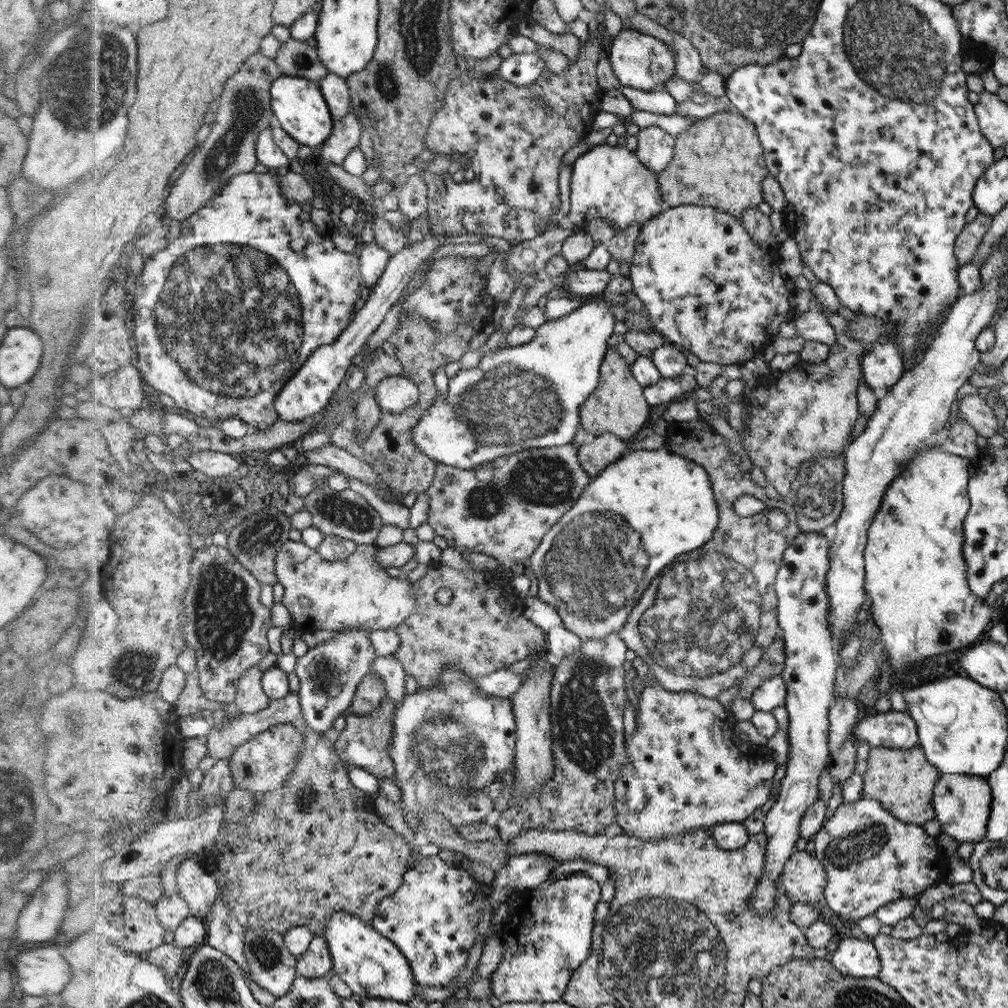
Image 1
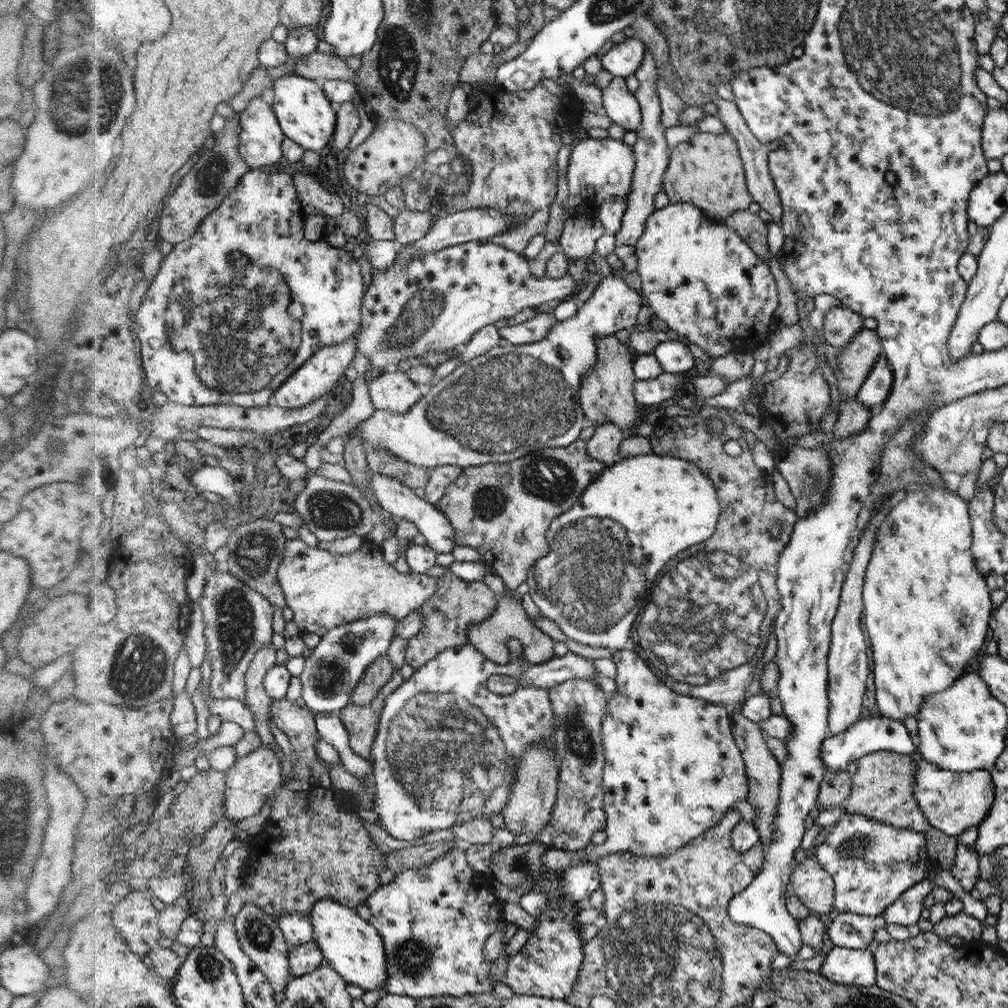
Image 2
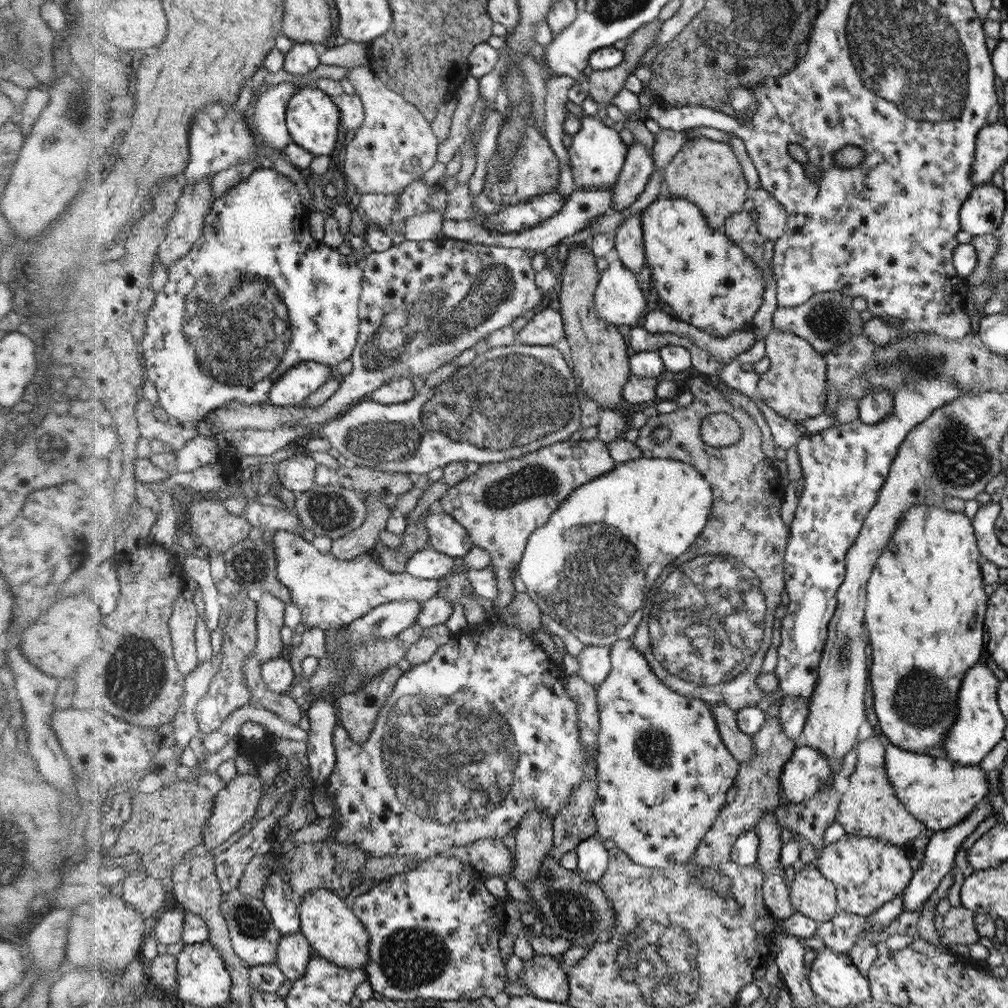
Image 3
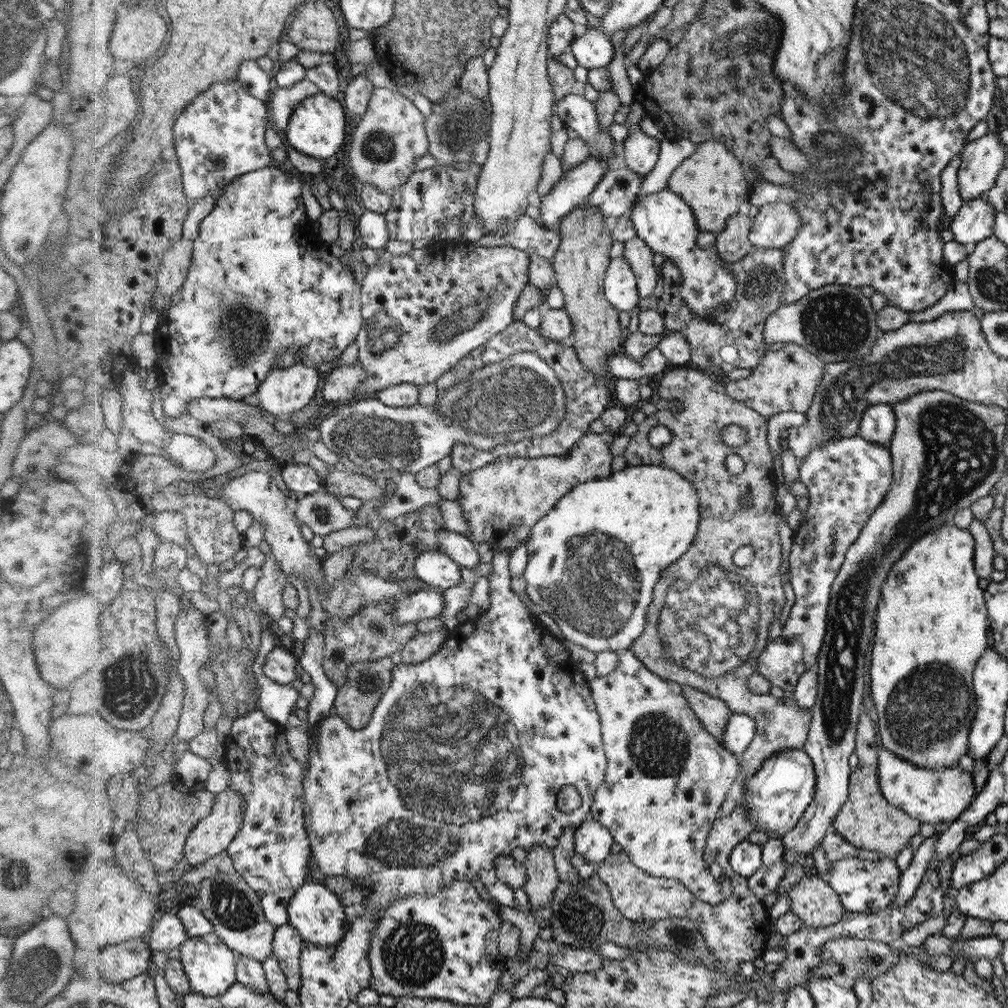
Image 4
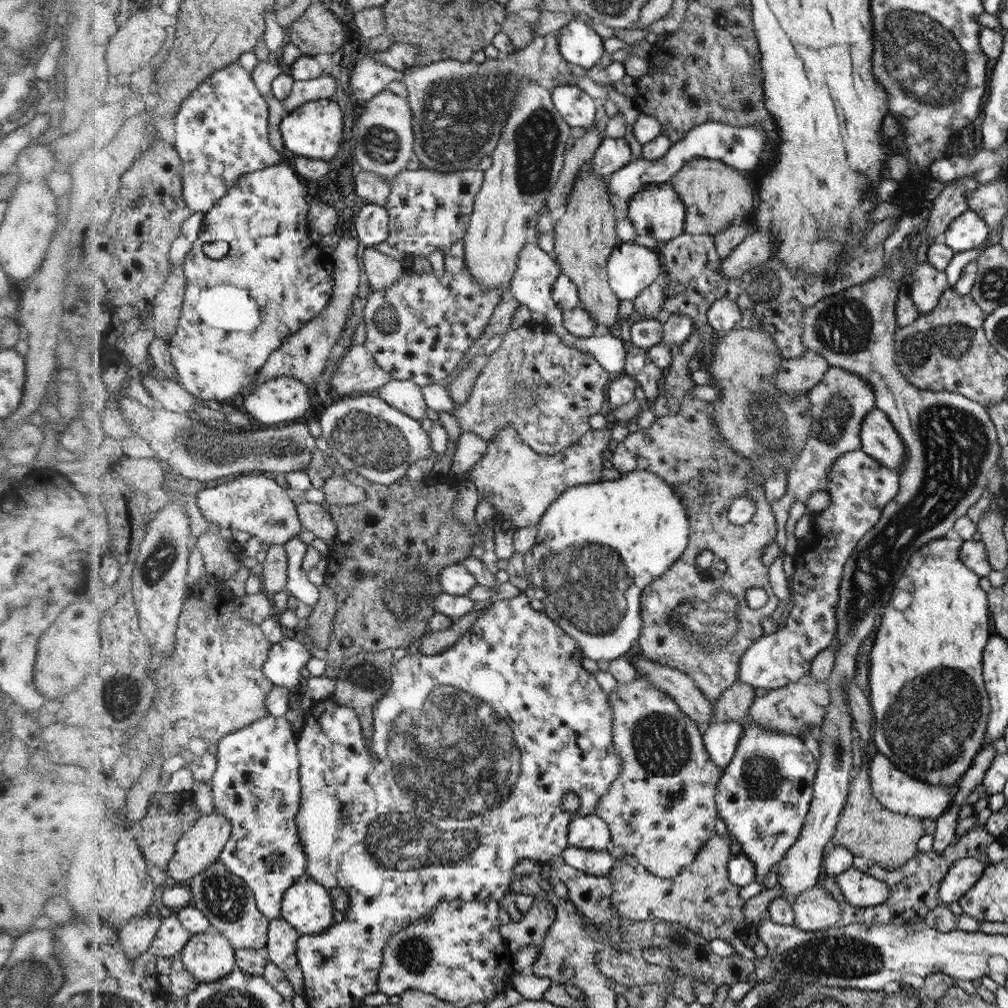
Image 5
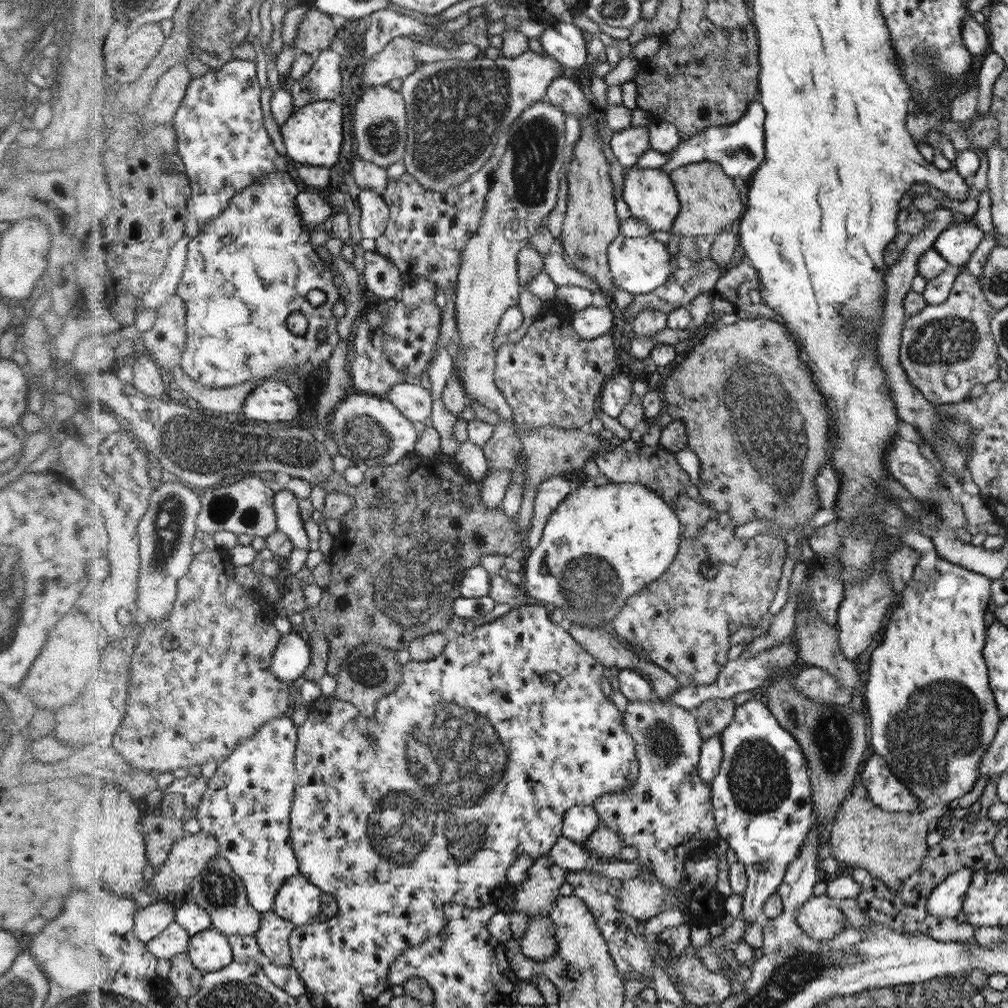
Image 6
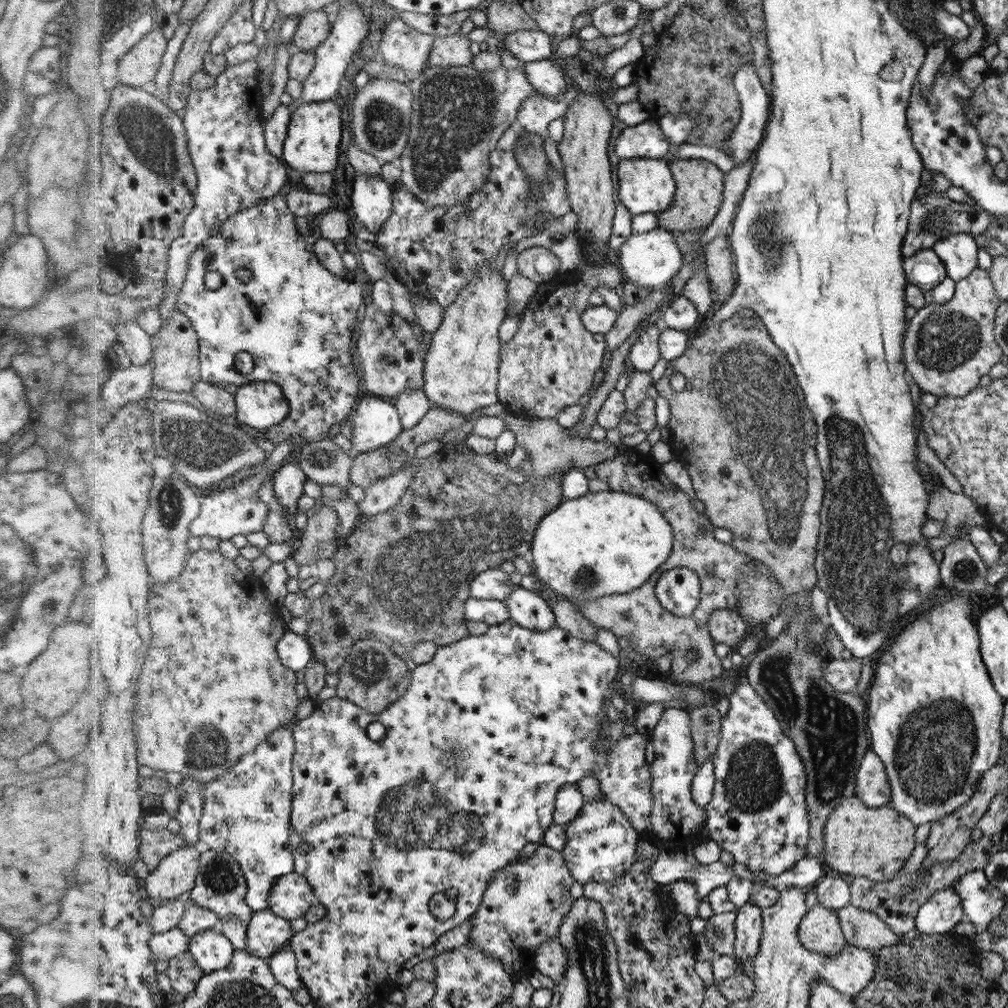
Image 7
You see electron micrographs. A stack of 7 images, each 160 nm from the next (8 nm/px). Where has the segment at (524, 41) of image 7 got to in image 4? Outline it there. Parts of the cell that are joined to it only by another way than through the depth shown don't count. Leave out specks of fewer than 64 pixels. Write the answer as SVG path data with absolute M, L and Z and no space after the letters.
M591 26L586 29L586 32L582 36L577 36L573 40L573 44L569 49L572 51L572 54L574 54L578 64L584 66L587 70L608 67L613 60L615 51L612 39L606 36L602 31Z

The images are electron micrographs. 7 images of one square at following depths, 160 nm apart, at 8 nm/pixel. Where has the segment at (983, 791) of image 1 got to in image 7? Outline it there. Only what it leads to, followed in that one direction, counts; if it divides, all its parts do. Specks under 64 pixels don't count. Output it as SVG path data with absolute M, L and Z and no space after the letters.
M872 750L864 753L855 778L855 790L855 796L868 808L888 807L893 799L885 764Z

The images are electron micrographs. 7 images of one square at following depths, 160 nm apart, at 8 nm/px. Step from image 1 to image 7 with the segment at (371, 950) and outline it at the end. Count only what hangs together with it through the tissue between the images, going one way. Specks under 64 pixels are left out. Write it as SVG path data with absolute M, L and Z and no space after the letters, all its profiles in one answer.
M298 871L280 877L270 896L270 909L288 920L305 918L315 906L317 893L314 885Z

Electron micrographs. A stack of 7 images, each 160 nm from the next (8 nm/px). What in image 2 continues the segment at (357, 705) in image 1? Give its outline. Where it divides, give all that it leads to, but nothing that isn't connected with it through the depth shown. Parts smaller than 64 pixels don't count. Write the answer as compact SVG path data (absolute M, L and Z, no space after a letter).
M387 654L379 656L375 661L372 661L371 666L364 671L360 682L354 687L351 702L357 705L371 703L395 671L395 664Z

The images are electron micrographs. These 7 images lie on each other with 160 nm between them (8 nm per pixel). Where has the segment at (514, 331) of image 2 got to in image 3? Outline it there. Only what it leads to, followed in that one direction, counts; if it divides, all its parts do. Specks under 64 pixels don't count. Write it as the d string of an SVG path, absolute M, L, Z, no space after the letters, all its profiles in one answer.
M546 308L542 312L538 312L531 320L526 321L524 329L518 332L517 343L522 345L537 345L537 346L554 346L558 341L565 337L564 320L556 310Z

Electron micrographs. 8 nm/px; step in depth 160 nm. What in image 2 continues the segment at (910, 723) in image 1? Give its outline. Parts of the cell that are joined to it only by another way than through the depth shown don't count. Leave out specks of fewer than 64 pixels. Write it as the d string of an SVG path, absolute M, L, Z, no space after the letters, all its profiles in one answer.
M885 716L865 717L842 734L826 737L822 741L820 759L824 761L827 771L844 771L850 762L857 762L866 754L881 750L899 752L902 755L910 755L917 750L902 720L892 720Z

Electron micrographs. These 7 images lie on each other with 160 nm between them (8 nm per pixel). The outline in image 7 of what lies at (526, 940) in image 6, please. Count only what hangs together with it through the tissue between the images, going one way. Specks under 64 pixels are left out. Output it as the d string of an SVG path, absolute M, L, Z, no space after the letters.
M559 939L540 942L534 960L536 969L544 976L550 976L554 980L554 988L557 989L564 980L567 967L567 952Z

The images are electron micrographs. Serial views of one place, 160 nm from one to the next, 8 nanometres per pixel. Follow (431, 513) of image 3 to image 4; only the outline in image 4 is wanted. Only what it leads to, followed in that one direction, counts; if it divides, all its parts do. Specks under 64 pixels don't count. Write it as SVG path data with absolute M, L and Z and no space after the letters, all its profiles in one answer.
M447 530L439 534L442 547L440 551L446 553L452 560L455 560L460 567L466 567L474 570L480 564L479 552L476 544L470 538Z

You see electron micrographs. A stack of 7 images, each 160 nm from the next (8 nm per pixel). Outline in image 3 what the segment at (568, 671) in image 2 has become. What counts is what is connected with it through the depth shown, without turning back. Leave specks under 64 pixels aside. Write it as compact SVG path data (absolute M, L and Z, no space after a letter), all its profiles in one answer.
M584 647L576 656L581 667L580 673L576 675L597 688L610 672L610 653L611 650L606 647Z

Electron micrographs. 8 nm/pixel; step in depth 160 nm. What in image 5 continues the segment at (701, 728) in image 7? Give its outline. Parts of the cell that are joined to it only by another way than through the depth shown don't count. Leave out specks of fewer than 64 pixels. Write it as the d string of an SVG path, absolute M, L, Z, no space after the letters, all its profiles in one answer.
M737 680L727 688L722 696L711 700L714 722L737 720L744 722L749 714L749 708L756 698L755 690L751 684Z

